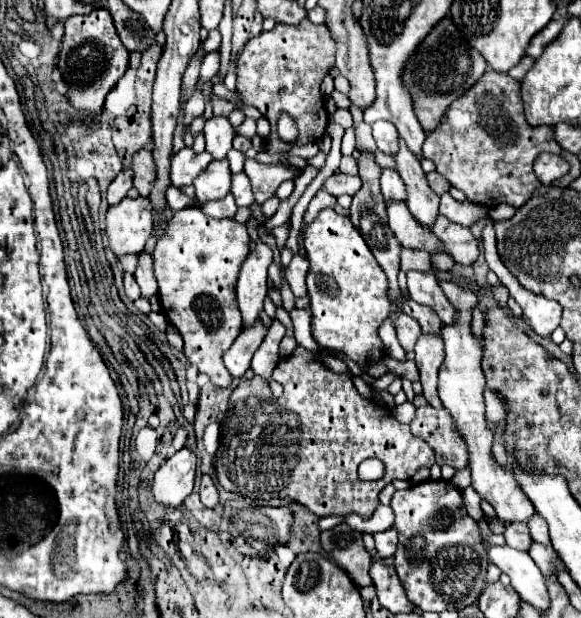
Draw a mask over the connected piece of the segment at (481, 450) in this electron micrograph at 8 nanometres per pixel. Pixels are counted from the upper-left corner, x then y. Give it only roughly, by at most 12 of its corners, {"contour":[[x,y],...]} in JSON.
{"contour":[[440,283],[458,309],[442,327],[438,395],[466,433],[472,487],[504,523],[534,507],[490,455],[476,295]]}

